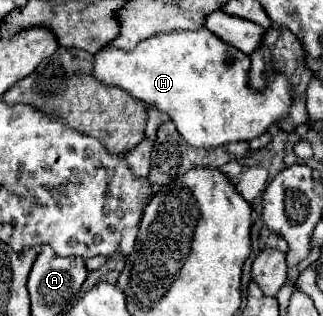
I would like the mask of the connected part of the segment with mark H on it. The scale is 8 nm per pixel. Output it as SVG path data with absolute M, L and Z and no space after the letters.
M175 30L169 34L155 34L135 46L131 52L117 48L103 48L95 54L93 76L107 86L119 86L131 96L145 104L155 104L159 110L169 114L179 134L197 148L215 148L227 142L259 138L287 116L293 100L291 80L285 74L267 74L267 86L263 90L251 90L249 86L249 56L233 46L221 42L213 32L199 30Z

